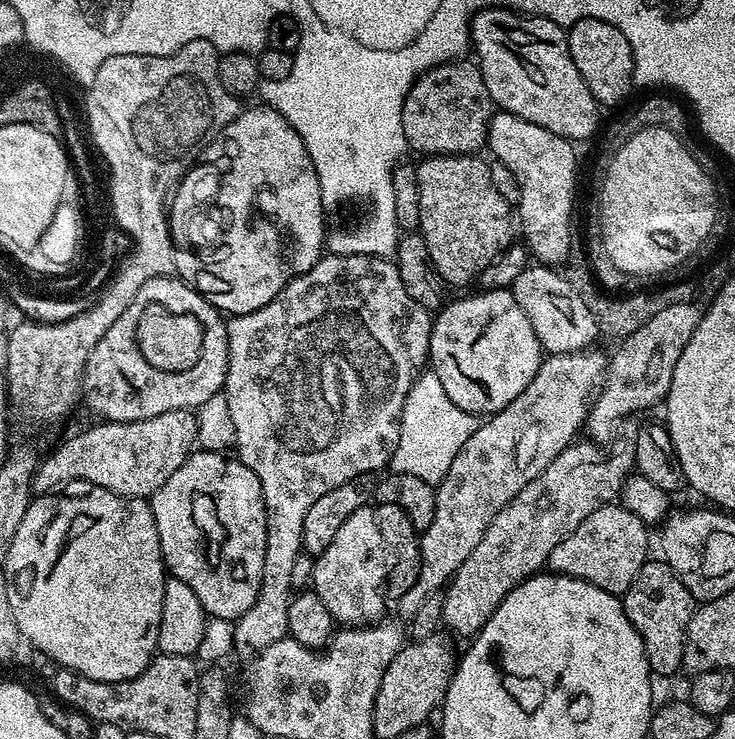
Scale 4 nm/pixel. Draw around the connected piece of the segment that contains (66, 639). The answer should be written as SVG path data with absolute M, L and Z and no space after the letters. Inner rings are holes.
M89 487L85 492L88 492L85 496L49 494L29 503L22 522L18 522L18 534L14 534L14 542L10 542L10 550L6 554L4 569L8 579L10 610L21 636L30 638L34 646L48 654L59 667L86 674L86 678L94 678L98 682L122 682L142 674L142 670L146 670L146 666L158 652L156 643L162 622L162 594L166 579L164 555L158 542L158 526L154 522L152 506L147 499L119 496L105 488Z

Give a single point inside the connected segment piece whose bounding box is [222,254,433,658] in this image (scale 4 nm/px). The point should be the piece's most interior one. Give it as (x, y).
(316, 380)

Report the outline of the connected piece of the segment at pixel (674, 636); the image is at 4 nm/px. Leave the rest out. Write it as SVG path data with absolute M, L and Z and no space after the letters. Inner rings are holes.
M649 558L644 561L642 570L638 570L634 582L630 582L624 591L622 599L626 618L630 618L634 630L638 630L642 638L653 673L657 677L672 676L676 671L679 673L684 662L686 630L694 611L692 595L690 590L686 590L682 578L678 578L663 559Z

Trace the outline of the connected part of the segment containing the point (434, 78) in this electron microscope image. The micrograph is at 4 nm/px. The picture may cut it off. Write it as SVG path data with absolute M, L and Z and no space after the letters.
M471 59L449 60L417 76L402 106L402 130L414 153L424 156L467 156L488 143L488 122L494 105L479 67Z

